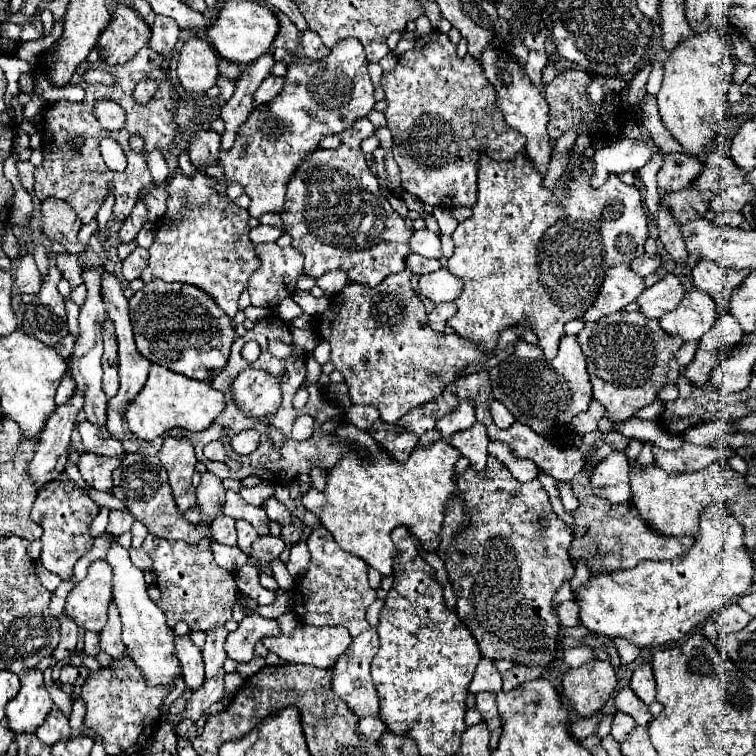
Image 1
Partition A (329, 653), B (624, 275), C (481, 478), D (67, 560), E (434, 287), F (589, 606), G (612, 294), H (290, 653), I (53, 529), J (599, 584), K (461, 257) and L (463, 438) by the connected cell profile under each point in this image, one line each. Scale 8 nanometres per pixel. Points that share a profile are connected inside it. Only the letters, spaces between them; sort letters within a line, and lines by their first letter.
A H
B G
C
D I
E
F J
K
L

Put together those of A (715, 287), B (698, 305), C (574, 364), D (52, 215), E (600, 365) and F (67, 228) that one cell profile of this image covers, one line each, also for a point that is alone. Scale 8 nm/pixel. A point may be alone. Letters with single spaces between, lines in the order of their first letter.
A
B
C
D F
E

